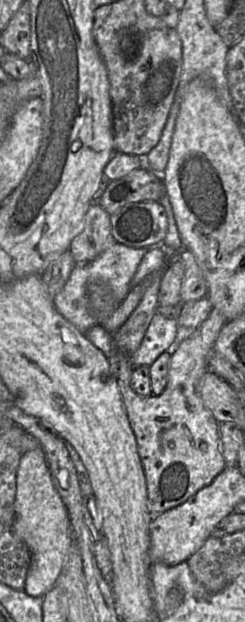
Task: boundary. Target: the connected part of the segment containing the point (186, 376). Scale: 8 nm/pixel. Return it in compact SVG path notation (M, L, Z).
M212 308L209 317L193 335L184 340L175 350L169 349L171 358L168 380L165 389L160 395L143 397L135 393L130 385L131 375L135 368L130 362L130 356L121 353L117 384L130 426L136 438L137 451L146 480L148 508L153 516L183 504L200 489L209 485L226 467L221 451L220 423L205 407L199 394L199 382L204 374L210 371L208 368L209 357L220 330L226 322L226 318L218 310Z

